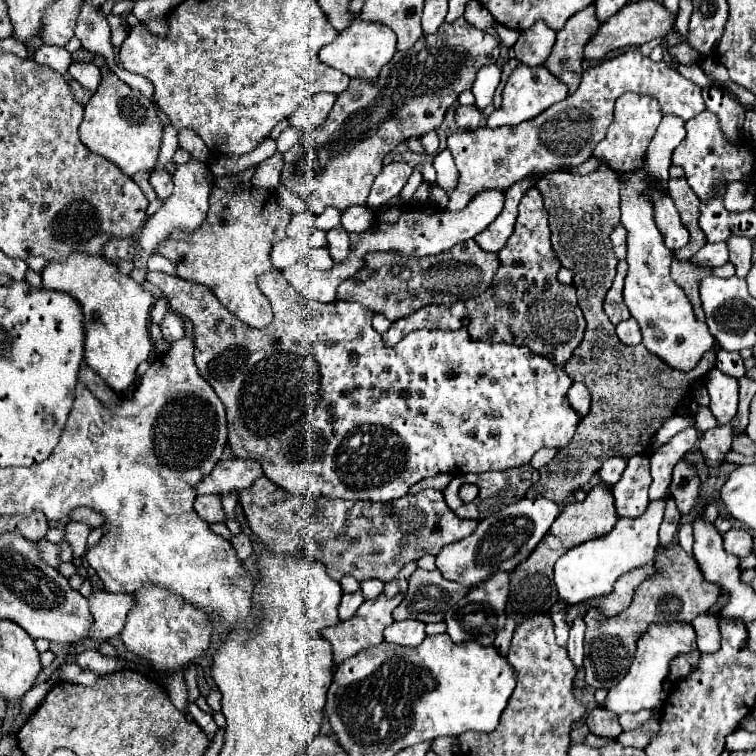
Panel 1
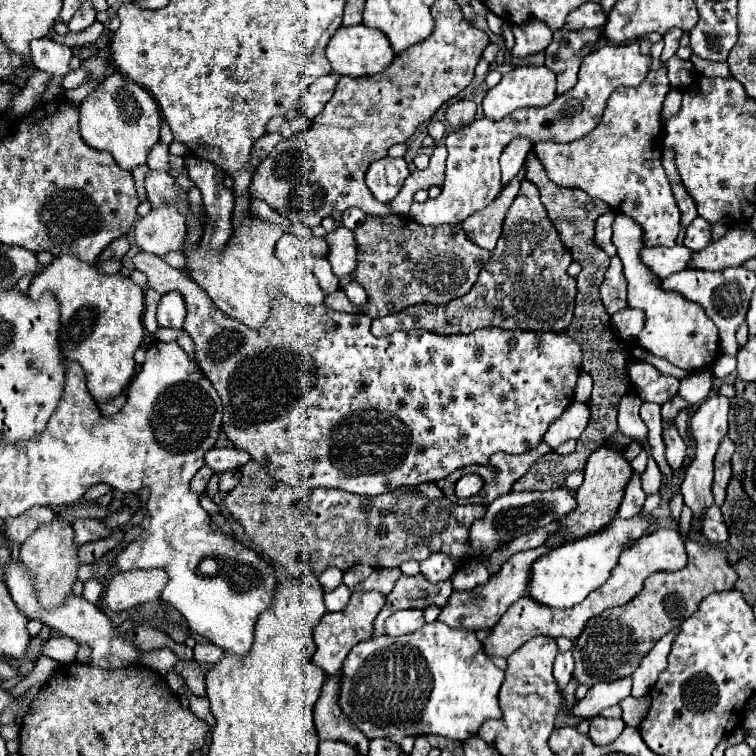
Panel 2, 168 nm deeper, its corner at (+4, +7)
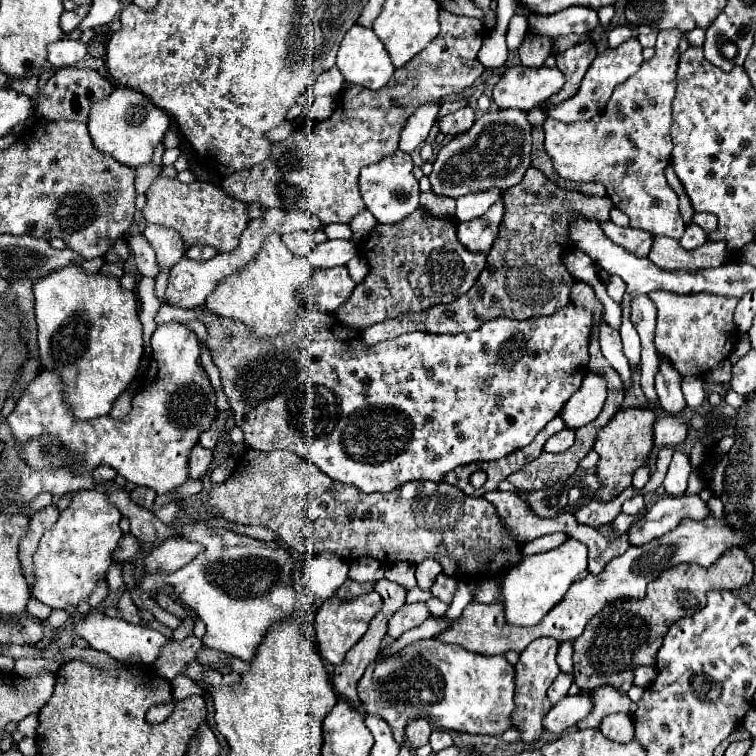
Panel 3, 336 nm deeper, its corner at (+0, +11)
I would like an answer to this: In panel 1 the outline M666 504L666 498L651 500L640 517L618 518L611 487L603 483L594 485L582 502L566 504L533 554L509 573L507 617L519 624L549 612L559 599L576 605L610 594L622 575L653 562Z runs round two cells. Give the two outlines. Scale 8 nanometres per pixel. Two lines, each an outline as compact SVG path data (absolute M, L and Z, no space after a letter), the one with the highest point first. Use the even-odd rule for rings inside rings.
M603 483L594 485L582 502L566 504L545 538L542 538L541 543L534 548L533 554L509 573L509 600L505 607L507 617L516 620L519 624L539 613L549 612L559 600L553 577L553 568L558 558L572 547L606 535L616 526L616 522L618 522L618 514L616 514L614 496L611 487L606 487Z
M666 498L651 500L646 512L640 517L634 519L620 517L616 526L606 535L572 547L558 558L553 568L553 577L559 599L576 605L608 595L614 590L615 583L622 575L653 562L656 550L660 547L658 533L664 520L666 504Z

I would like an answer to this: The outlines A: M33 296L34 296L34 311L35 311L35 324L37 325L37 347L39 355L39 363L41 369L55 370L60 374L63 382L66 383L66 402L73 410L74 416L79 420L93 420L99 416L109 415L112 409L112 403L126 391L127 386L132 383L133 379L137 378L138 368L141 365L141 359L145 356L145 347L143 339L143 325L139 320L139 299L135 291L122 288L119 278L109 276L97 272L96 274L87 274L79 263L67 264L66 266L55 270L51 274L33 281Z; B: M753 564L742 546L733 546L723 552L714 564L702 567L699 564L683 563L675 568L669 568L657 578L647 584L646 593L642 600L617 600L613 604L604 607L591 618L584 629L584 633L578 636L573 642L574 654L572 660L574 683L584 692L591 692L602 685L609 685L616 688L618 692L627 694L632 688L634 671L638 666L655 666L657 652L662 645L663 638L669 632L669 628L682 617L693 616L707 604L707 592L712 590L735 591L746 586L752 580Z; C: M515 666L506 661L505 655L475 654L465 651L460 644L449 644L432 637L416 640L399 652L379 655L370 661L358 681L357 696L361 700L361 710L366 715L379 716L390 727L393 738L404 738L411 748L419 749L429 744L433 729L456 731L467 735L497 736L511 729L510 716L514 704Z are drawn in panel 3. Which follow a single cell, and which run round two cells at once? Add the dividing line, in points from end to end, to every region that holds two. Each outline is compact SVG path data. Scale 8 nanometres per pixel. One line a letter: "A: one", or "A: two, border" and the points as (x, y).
A: one
B: one
C: two, border (433, 728), (425, 719), (418, 718), (413, 719), (405, 727), (405, 731)

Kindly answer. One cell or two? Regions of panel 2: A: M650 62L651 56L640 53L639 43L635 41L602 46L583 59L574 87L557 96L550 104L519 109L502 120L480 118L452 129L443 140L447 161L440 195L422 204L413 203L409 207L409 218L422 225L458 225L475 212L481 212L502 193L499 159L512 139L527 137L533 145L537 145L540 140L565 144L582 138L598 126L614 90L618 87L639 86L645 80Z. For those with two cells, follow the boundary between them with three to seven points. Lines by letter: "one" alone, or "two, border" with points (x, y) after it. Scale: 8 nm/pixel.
A: one

